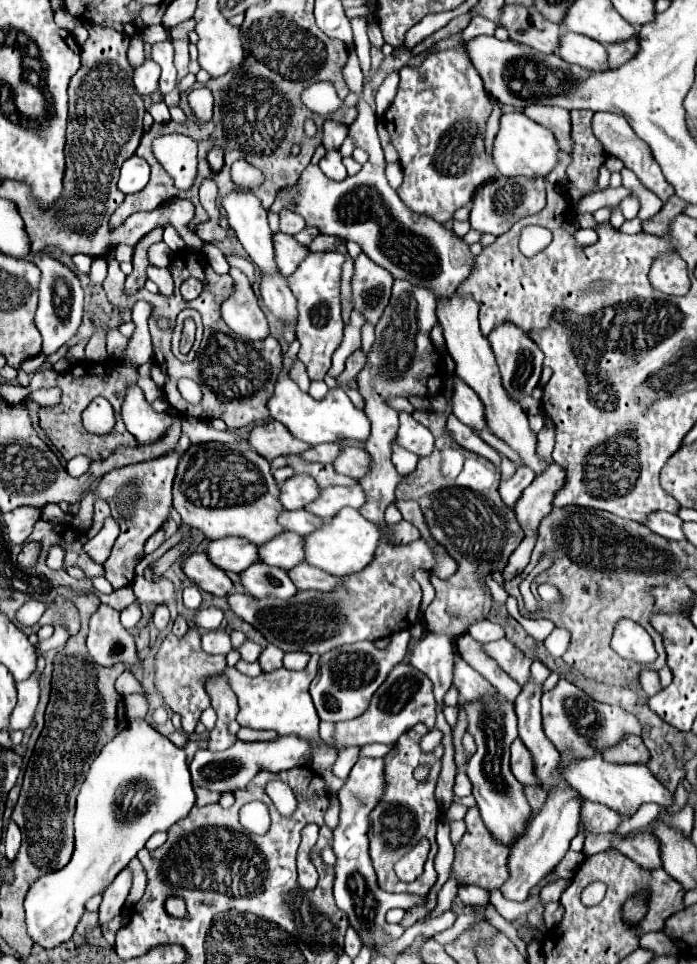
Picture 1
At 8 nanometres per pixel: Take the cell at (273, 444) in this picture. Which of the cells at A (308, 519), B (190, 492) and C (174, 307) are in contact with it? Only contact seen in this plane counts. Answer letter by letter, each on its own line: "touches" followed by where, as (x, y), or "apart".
A: apart
B: touches (259, 453)
C: touches (260, 423)

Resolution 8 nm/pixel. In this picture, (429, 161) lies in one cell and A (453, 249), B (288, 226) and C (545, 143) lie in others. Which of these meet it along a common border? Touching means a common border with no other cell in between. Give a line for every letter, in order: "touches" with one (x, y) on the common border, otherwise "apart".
A: touches (415, 211)
B: apart
C: touches (494, 163)

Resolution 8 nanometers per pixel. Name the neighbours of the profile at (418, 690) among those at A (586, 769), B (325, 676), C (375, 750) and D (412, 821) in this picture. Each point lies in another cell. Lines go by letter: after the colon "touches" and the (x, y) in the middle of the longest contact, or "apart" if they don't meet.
A: apart
B: touches (371, 697)
C: touches (378, 743)
D: touches (411, 727)

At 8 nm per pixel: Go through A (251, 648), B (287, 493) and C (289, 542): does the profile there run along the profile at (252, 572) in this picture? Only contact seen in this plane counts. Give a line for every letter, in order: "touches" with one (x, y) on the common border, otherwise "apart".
A: apart
B: apart
C: touches (274, 566)

